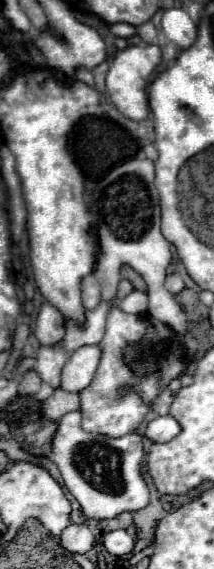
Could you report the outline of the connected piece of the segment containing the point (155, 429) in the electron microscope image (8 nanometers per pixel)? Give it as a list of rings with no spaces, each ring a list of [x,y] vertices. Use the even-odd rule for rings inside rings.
[[[157,416],[155,420],[149,422],[145,436],[153,442],[169,442],[181,432],[181,424],[171,416]]]

